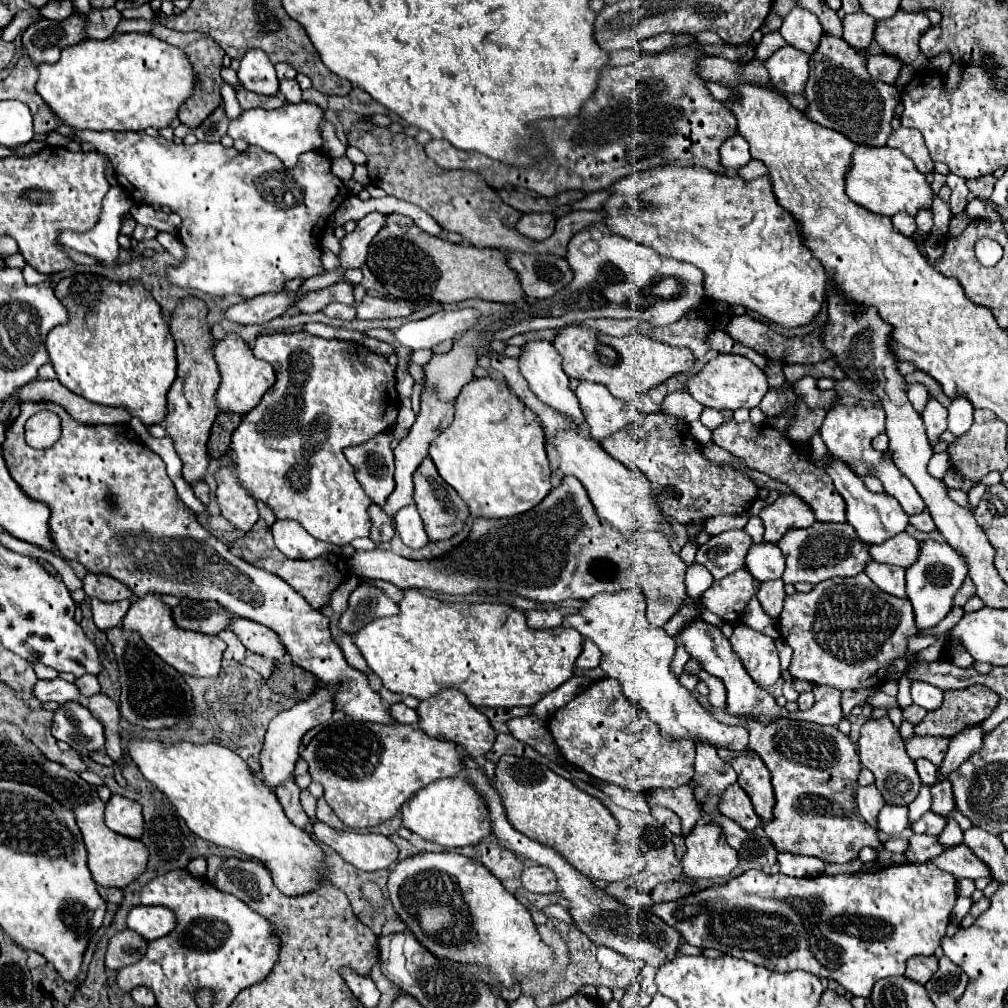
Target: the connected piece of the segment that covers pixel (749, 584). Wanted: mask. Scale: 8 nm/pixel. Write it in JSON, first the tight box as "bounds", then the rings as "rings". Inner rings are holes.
{"bounds":[702,568,755,622],"rings":[[[741,568],[722,580],[716,580],[702,594],[702,604],[724,622],[736,622],[755,595],[753,576]]]}

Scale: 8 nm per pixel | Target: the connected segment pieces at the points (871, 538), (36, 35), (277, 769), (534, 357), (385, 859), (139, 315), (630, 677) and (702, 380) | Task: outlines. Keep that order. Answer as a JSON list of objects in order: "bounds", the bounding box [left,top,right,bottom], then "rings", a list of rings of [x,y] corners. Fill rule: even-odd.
[{"bounds":[826,460,908,546],"rings":[[[832,460],[830,466],[826,468],[826,472],[830,474],[830,478],[834,480],[834,486],[836,490],[842,494],[842,498],[846,500],[846,522],[856,530],[858,538],[872,546],[872,544],[880,544],[880,542],[886,542],[888,538],[900,534],[906,526],[908,526],[908,516],[904,514],[902,506],[896,502],[896,498],[890,498],[888,494],[874,494],[870,492],[862,478],[856,476],[848,464],[840,462],[840,460]]]},{"bounds":[20,16,86,64],"rings":[[[70,16],[62,22],[40,18],[36,24],[28,26],[20,36],[22,46],[26,48],[28,56],[36,62],[54,64],[60,58],[60,50],[72,46],[86,38],[84,34],[84,18]]]},{"bounds":[260,680,336,788],"rings":[[[320,680],[316,682],[316,688],[314,692],[310,694],[308,700],[302,700],[302,702],[296,702],[292,708],[280,712],[268,726],[268,732],[266,732],[266,742],[264,742],[264,748],[262,748],[262,754],[260,754],[260,766],[262,766],[262,780],[270,786],[270,788],[276,788],[280,782],[292,778],[294,774],[294,764],[296,760],[300,758],[298,754],[298,748],[300,748],[300,742],[302,742],[302,736],[312,730],[314,726],[318,724],[326,724],[330,718],[332,718],[332,712],[336,708],[336,704],[332,702],[332,690],[326,690],[328,686],[320,686]]]},{"bounds":[518,340,584,422],"rings":[[[528,340],[526,344],[520,346],[522,354],[518,356],[518,366],[522,370],[522,376],[528,380],[530,390],[548,406],[552,406],[554,410],[562,412],[564,416],[572,418],[574,422],[584,422],[584,416],[580,412],[580,404],[576,394],[568,388],[568,376],[562,370],[562,358],[558,354],[558,350],[552,346],[552,342],[548,340]]]},{"bounds":[314,822,398,872],"rings":[[[324,822],[314,824],[314,834],[320,842],[336,850],[346,862],[366,872],[390,868],[398,858],[396,844],[382,834],[358,834],[352,830],[334,830]]]},{"bounds":[46,274,176,426],"rings":[[[74,274],[56,284],[56,298],[66,306],[70,322],[50,330],[46,348],[58,380],[74,394],[102,406],[128,408],[146,426],[160,424],[166,416],[166,394],[176,378],[176,346],[158,302],[138,282],[112,282],[98,274]]]},{"bounds":[564,586,748,752],"rings":[[[632,586],[632,590],[620,590],[616,594],[596,594],[584,600],[578,614],[568,614],[564,622],[600,648],[600,668],[608,676],[616,678],[624,694],[646,710],[648,718],[660,726],[664,738],[704,740],[716,748],[722,746],[734,752],[748,750],[748,730],[744,726],[726,726],[716,722],[714,716],[696,702],[692,692],[678,684],[678,678],[670,670],[676,640],[662,628],[648,622],[646,598],[638,586]]]},{"bounds":[686,354,768,410],"rings":[[[718,354],[706,366],[694,374],[686,382],[686,392],[702,402],[712,402],[712,404],[702,404],[702,406],[712,406],[716,410],[738,410],[738,408],[754,408],[760,404],[764,394],[768,392],[768,380],[766,374],[748,358],[736,356],[736,354]]]}]

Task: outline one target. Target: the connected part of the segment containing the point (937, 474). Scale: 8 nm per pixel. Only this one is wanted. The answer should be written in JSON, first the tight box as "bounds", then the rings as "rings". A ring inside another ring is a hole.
{"bounds":[927,451,951,480],"rings":[[[946,451],[934,453],[927,466],[929,474],[940,480],[943,480],[950,468],[951,463]]]}

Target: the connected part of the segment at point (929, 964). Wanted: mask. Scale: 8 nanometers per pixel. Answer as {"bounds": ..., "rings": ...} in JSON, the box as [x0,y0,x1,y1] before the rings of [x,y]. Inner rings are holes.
{"bounds":[906,956,938,984],"rings":[[[928,956],[928,958],[908,958],[906,966],[906,976],[918,984],[926,984],[932,974],[938,970],[938,958]]]}

